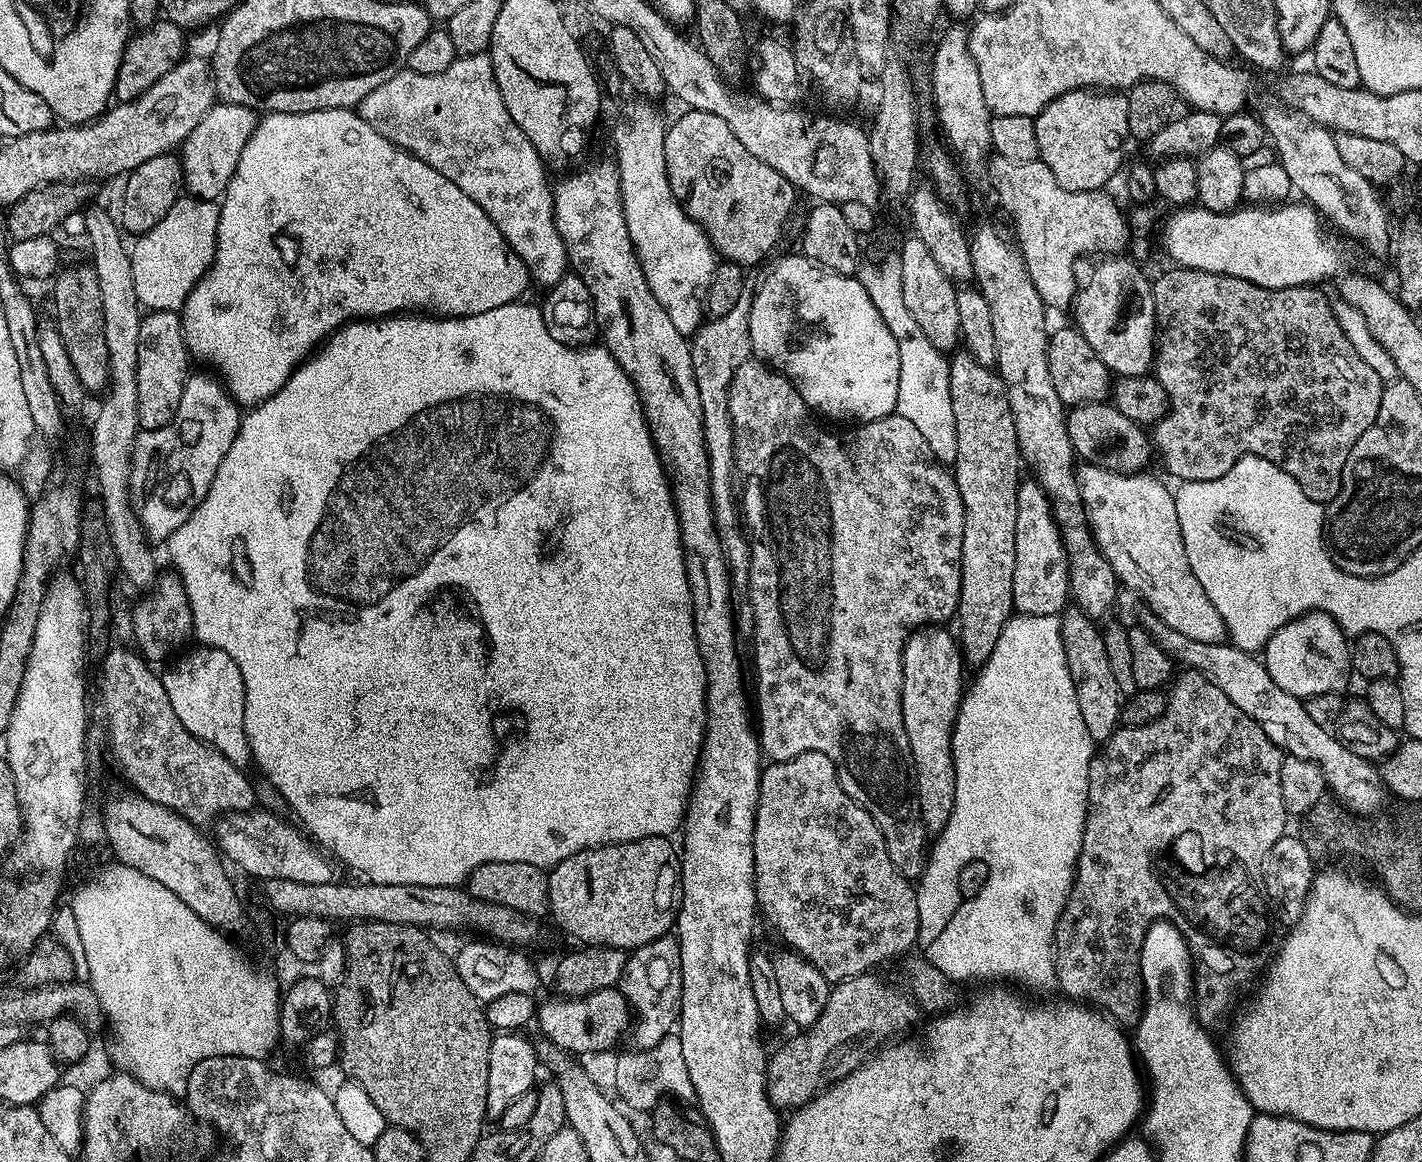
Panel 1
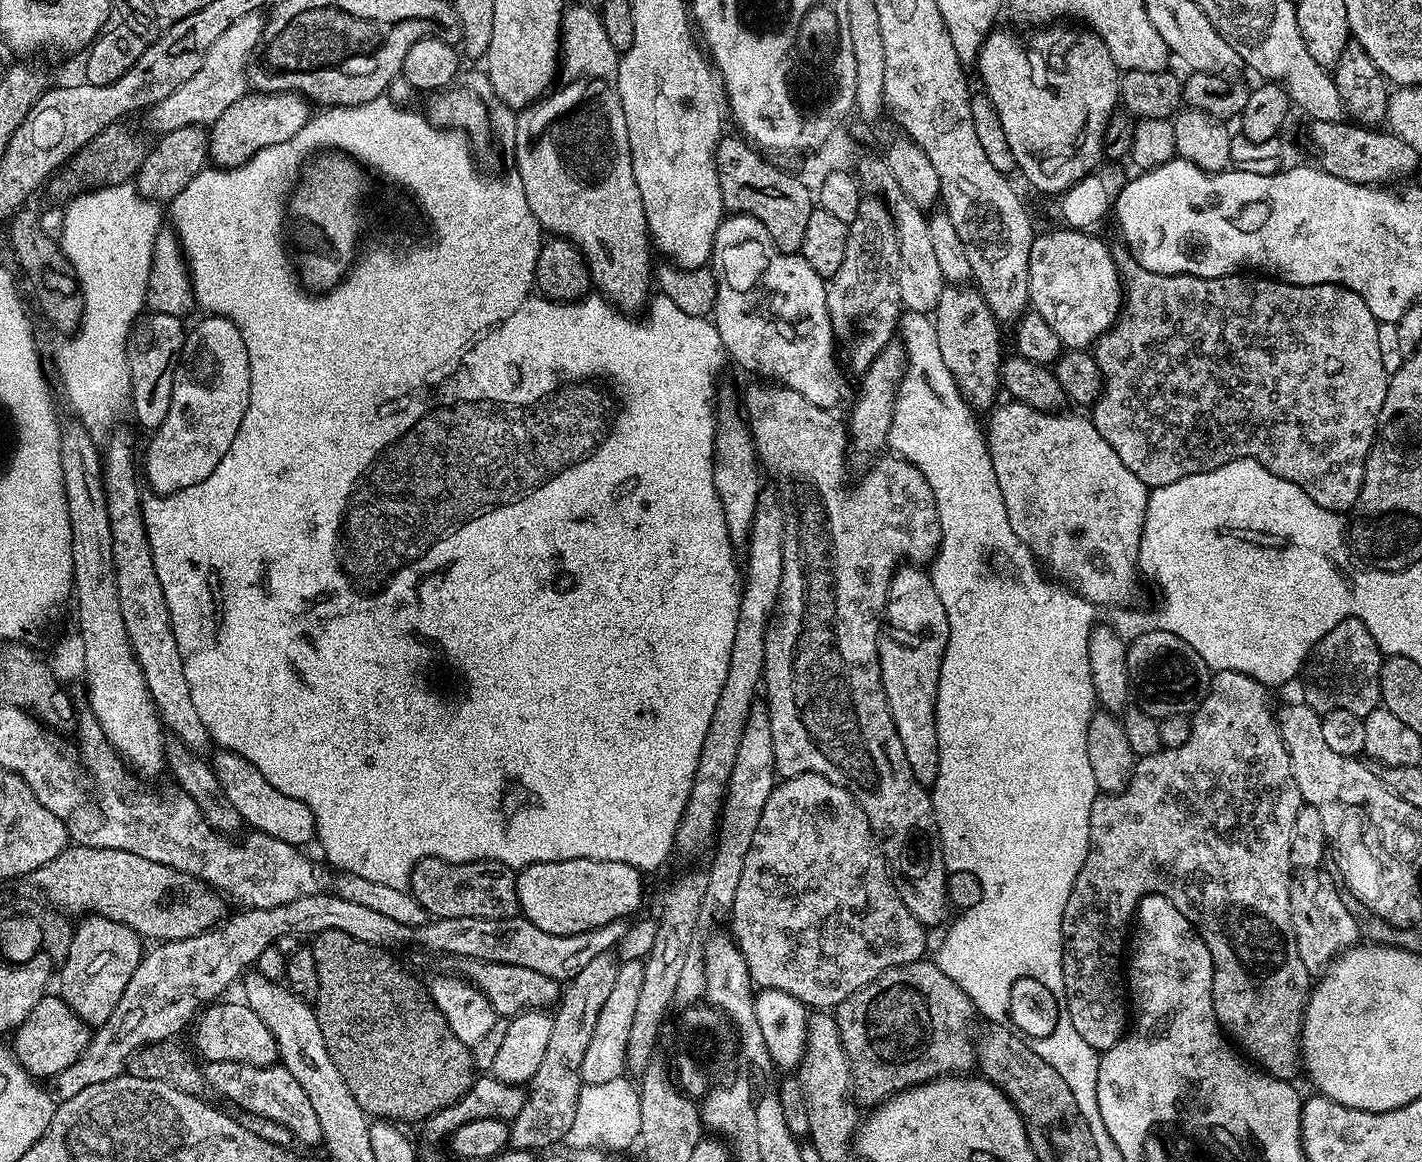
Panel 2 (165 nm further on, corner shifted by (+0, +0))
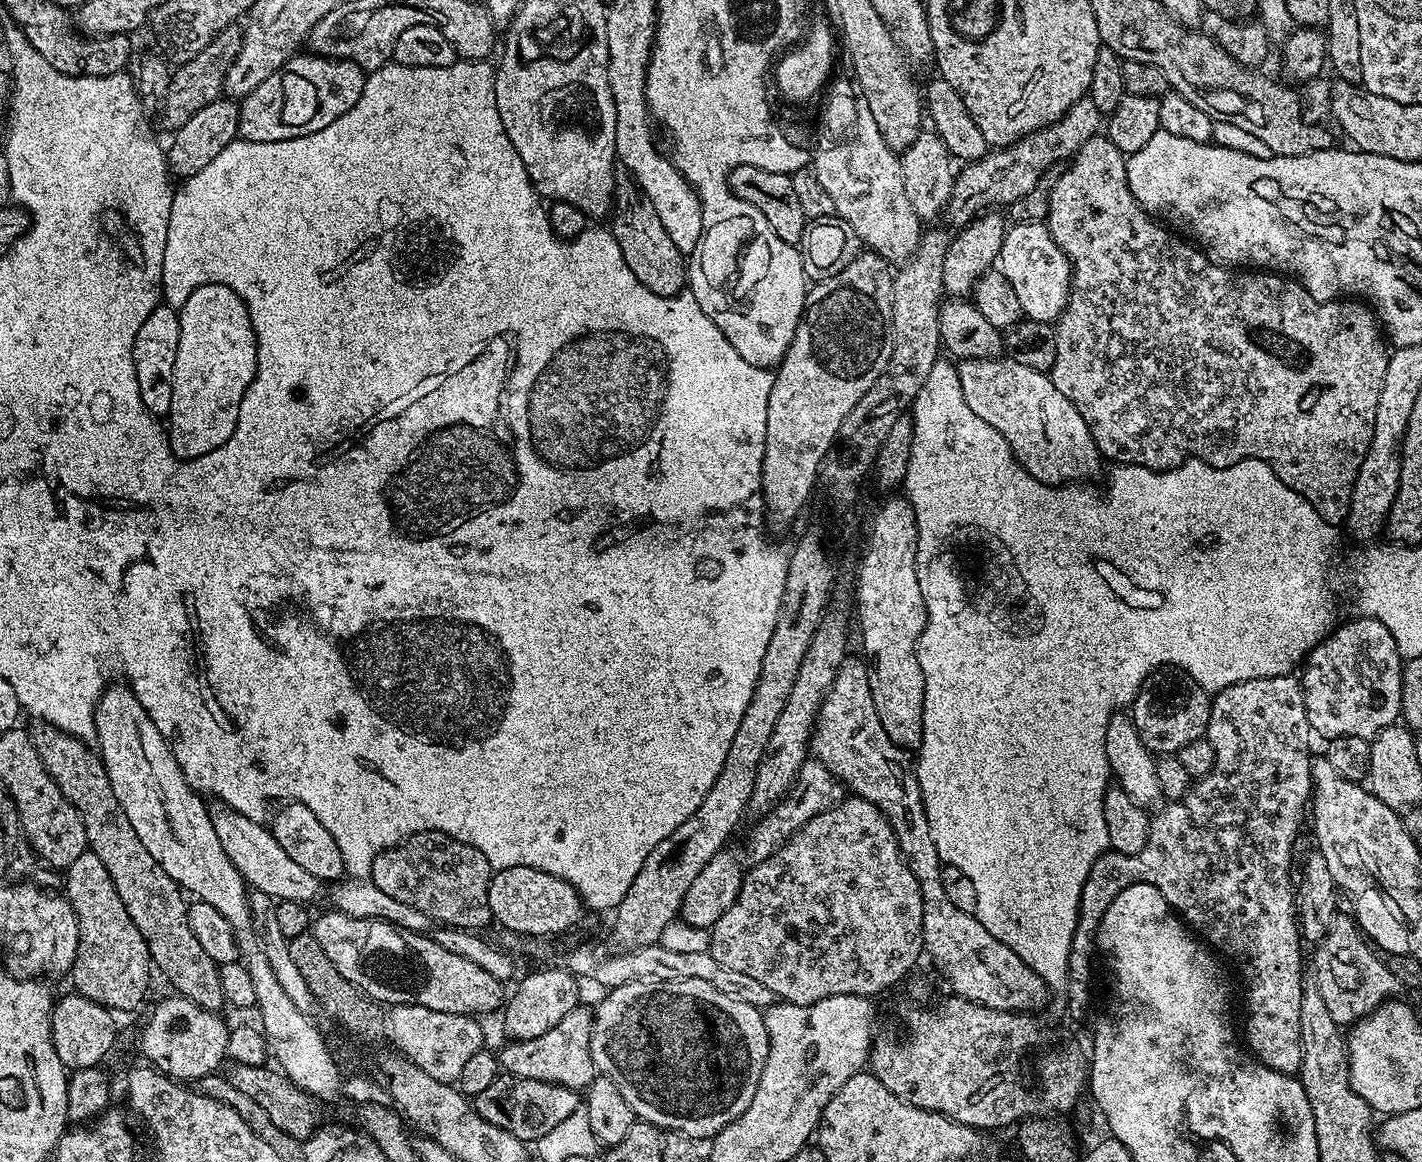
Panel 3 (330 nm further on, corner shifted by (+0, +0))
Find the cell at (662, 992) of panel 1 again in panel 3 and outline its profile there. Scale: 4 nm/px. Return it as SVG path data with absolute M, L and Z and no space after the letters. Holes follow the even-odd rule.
M577 1006L554 1026L538 1038L530 1040L512 1040L504 1049L499 1049L498 1059L501 1069L511 1076L528 1079L540 1079L542 1082L561 1084L575 1090L587 1089L598 1073L592 1061L590 1038L592 1037L593 1013Z

